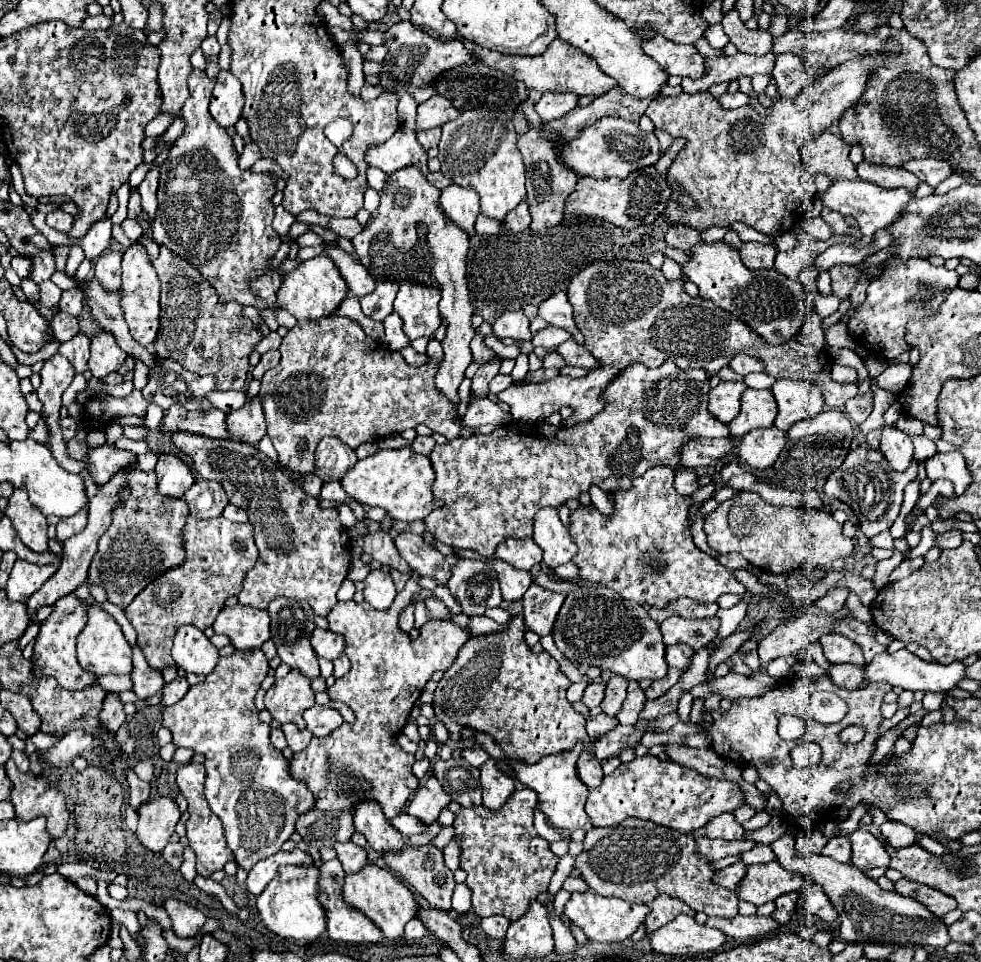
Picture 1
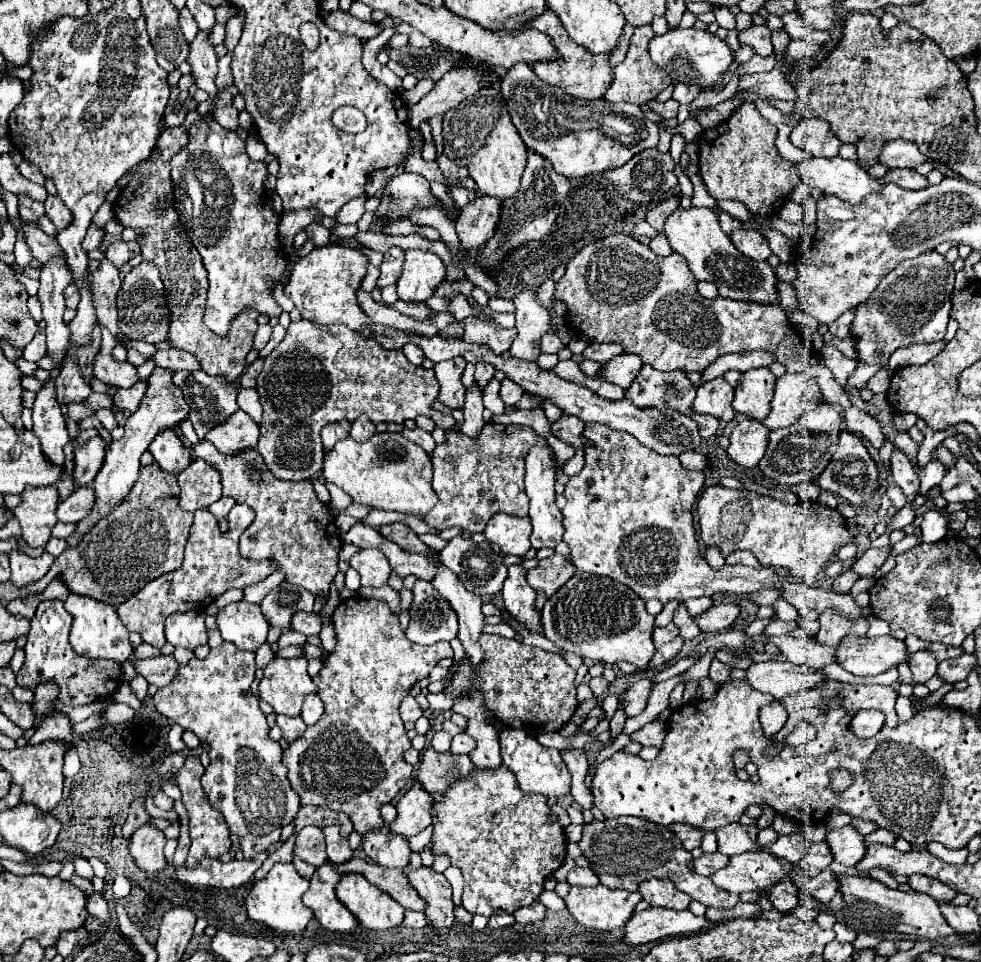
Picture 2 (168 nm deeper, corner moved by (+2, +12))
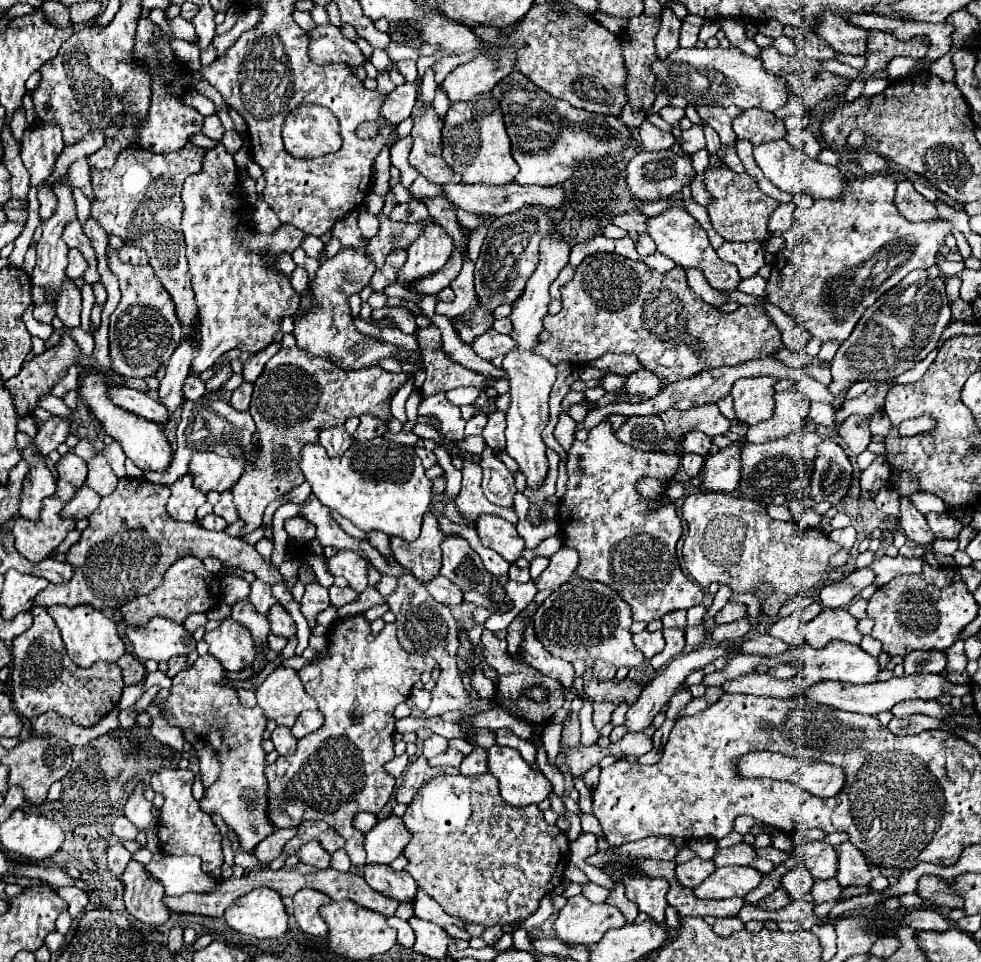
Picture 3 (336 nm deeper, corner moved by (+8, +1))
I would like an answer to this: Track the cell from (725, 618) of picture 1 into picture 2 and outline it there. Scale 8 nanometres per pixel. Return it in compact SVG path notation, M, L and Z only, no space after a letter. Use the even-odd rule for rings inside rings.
M689 657L680 659L676 663L671 663L670 666L666 666L662 671L653 677L655 683L659 683L668 679L671 679L677 675L680 675L687 671L693 664L699 660L698 657Z

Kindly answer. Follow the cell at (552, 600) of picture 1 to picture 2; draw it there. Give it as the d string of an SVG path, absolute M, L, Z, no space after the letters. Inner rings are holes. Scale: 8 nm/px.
M554 554L532 570L526 570L526 582L538 592L542 590L546 596L552 596L566 580L574 576L576 568L564 554Z

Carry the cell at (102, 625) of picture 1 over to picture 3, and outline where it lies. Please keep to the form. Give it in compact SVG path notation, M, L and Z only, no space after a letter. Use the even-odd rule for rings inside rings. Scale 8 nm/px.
M56 605L56 607L48 607L48 613L56 621L60 633L62 633L62 641L68 649L70 659L78 667L92 667L96 661L116 663L124 655L126 647L118 635L118 625L116 625L116 621L106 617L102 611L96 611L90 605L78 605L78 607Z

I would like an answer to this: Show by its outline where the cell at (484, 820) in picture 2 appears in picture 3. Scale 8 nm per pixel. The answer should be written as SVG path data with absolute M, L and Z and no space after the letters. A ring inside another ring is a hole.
M492 773L474 777L434 777L420 787L402 819L412 833L412 841L404 849L404 855L410 859L406 871L444 907L448 915L484 927L518 921L502 917L530 917L538 909L540 899L560 885L570 859L566 835L556 825L546 825L544 815L536 805L506 805L498 793L498 781L494 781Z

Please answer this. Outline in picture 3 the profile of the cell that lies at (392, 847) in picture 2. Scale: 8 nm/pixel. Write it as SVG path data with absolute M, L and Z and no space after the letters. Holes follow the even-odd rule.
M364 865L364 879L372 889L398 901L414 901L416 897L418 883L410 873L394 871L390 865Z

